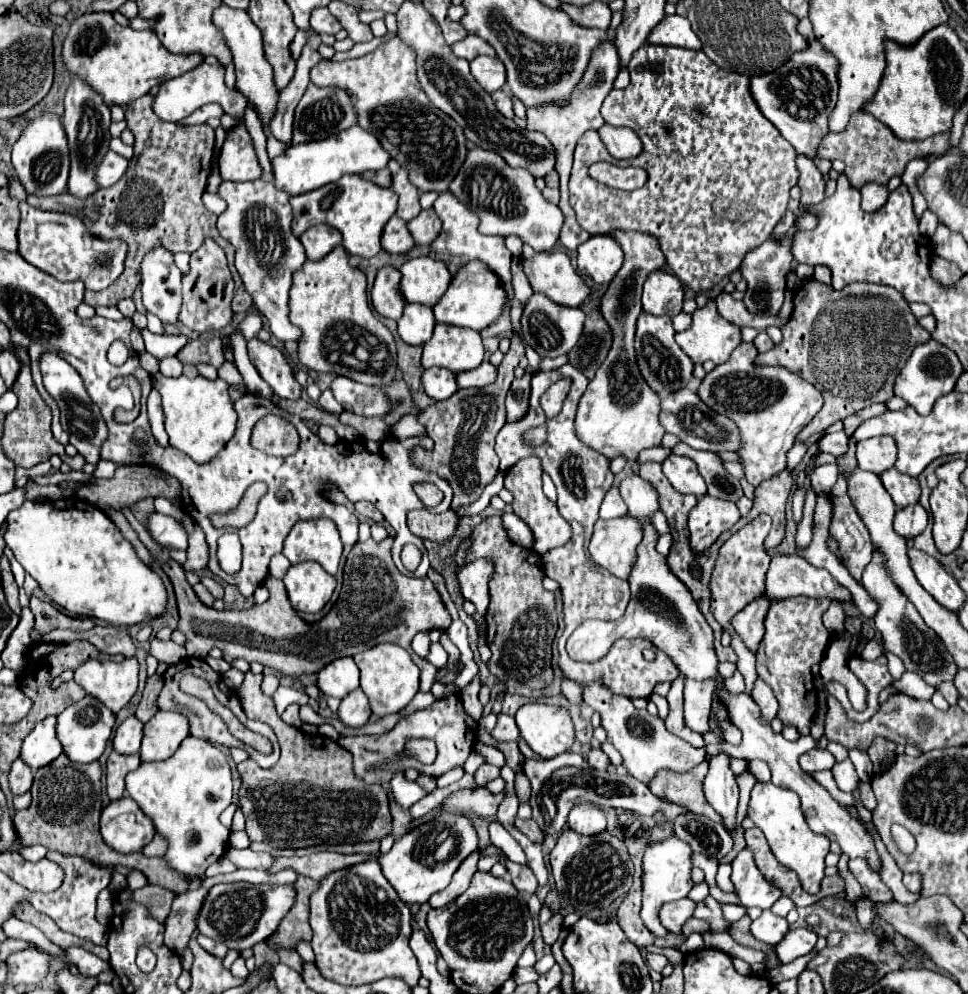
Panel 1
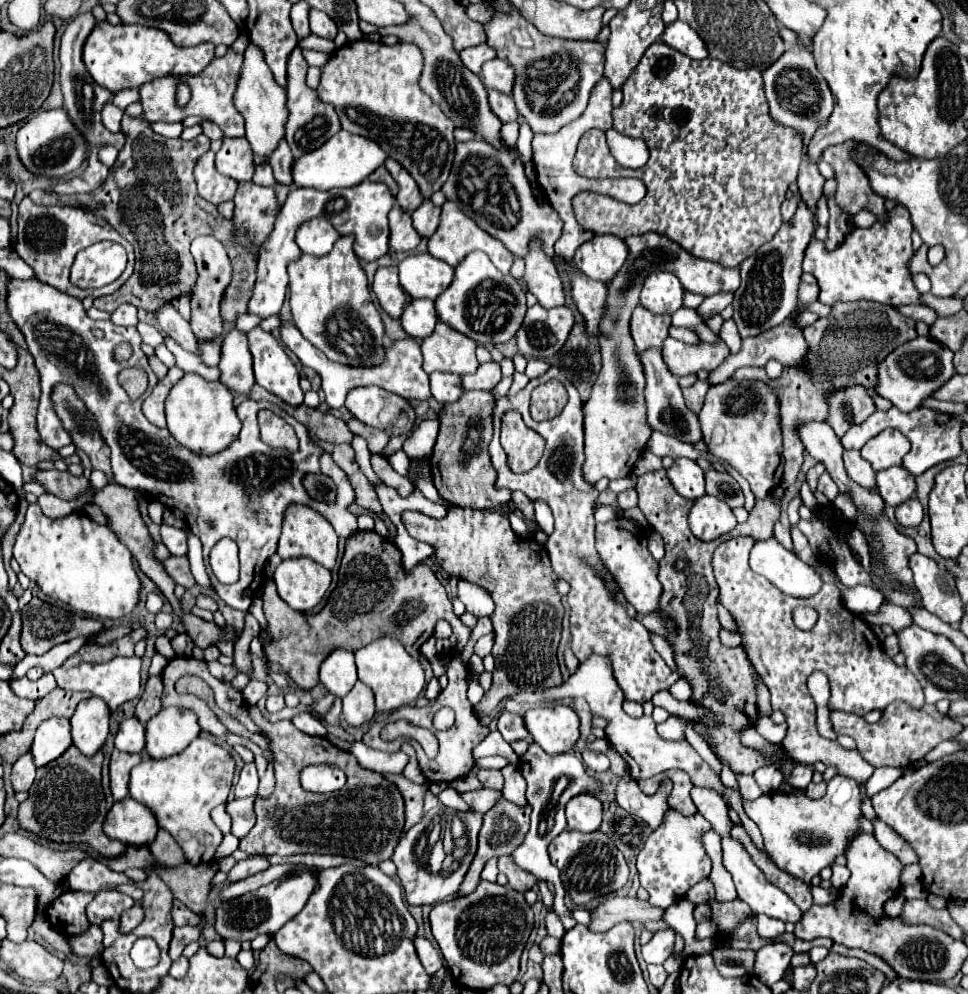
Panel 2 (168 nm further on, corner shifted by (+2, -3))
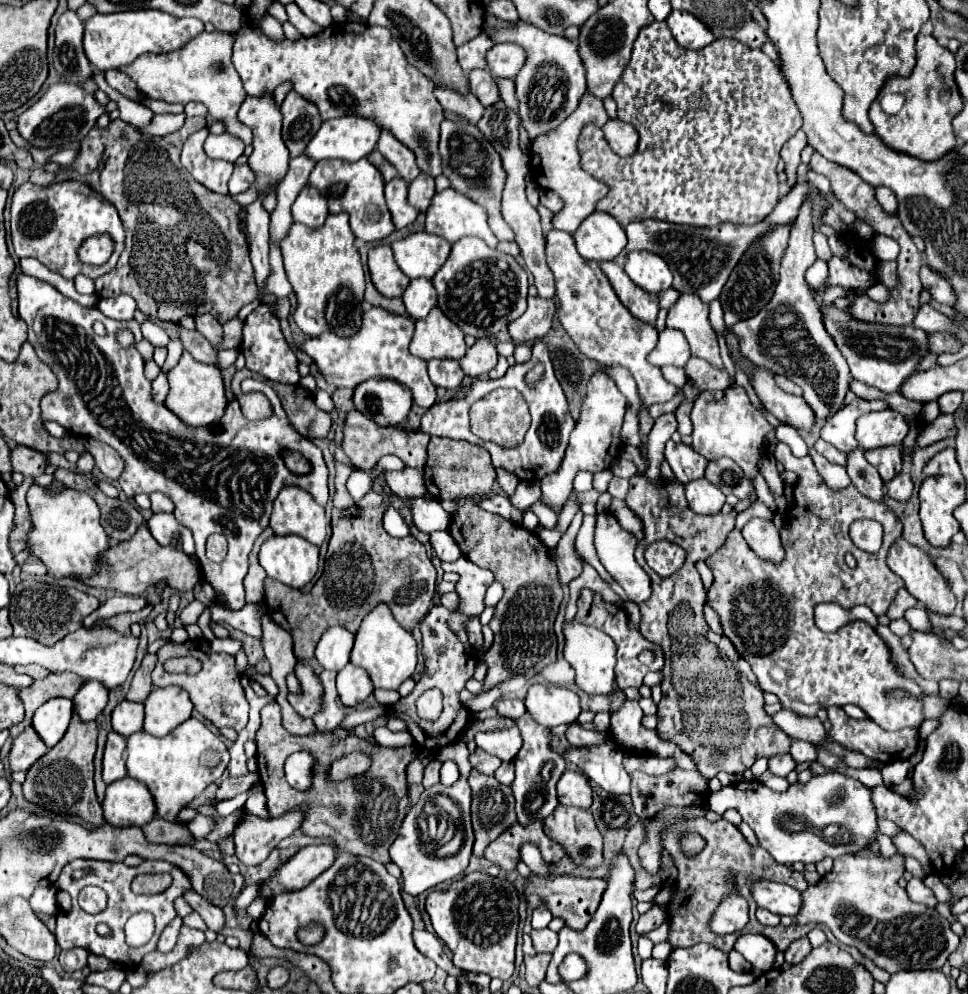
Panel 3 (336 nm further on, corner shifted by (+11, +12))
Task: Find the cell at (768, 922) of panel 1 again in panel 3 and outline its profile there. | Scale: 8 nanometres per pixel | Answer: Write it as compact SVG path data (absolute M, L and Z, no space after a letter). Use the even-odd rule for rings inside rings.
M758 908L756 910L756 918L758 918L760 924L766 924L766 926L780 924L780 916L774 914L774 912L770 912L770 910L764 910L764 908Z

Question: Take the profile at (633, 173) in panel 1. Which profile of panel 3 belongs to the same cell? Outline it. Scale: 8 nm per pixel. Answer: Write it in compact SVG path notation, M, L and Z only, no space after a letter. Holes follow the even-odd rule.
M586 92L578 104L578 108L556 128L548 134L540 134L538 138L532 140L532 178L534 182L544 188L544 190L552 190L560 196L560 200L564 202L564 208L560 212L554 214L554 220L552 220L552 226L556 230L564 230L568 234L572 234L580 222L590 216L594 212L594 206L600 198L604 198L608 194L608 186L600 180L596 180L594 176L590 176L588 172L584 172L580 168L580 156L578 156L578 150L576 150L576 142L578 142L578 136L580 136L580 130L584 124L588 122L594 122L596 126L604 126L608 120L608 114L604 110L604 104L602 100L598 100L596 96L592 96L590 92Z

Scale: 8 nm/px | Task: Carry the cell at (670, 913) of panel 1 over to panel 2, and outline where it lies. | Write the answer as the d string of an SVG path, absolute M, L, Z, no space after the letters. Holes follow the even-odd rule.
M611 897L597 905L591 911L589 931L607 931L617 921L659 921L663 917L663 909L651 907L647 901L639 901L633 897Z

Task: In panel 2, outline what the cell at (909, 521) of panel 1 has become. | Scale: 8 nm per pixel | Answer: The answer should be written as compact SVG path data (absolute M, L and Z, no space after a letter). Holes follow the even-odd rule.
M911 497L905 503L901 503L899 507L895 507L895 517L905 527L917 527L923 519L923 507L921 507L919 499Z

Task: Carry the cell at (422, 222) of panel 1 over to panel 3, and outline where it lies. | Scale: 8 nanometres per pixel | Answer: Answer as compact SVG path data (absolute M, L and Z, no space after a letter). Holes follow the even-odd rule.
M420 174L410 186L408 186L408 204L414 206L420 212L426 212L430 206L430 200L434 198L434 178L428 174Z

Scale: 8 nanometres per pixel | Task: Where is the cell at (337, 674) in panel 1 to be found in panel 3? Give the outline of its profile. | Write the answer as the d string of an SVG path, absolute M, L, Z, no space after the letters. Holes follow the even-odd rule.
M332 626L324 632L316 646L316 660L324 670L340 672L346 662L350 662L350 650L354 644L354 634L346 628Z

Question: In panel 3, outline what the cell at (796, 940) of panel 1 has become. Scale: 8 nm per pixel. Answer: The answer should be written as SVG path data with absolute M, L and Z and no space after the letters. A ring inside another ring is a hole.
M742 934L736 940L734 950L738 950L752 964L752 968L760 972L768 972L770 968L774 968L776 946L770 938L762 934Z

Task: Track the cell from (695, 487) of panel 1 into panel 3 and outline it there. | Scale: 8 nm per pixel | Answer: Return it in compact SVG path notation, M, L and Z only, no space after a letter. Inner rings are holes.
M668 440L666 450L664 450L664 458L668 460L676 480L680 480L682 484L688 484L688 482L704 476L706 460L694 448L690 448L682 442Z

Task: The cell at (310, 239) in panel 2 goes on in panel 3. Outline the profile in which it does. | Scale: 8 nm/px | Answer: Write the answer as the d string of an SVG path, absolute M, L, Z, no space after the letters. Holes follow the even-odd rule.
M304 188L292 204L292 220L308 228L320 228L328 218L326 200L314 188Z

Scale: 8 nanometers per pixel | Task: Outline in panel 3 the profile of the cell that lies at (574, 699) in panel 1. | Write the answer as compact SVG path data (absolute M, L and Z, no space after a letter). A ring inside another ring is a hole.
M588 563L583 565L580 576L571 581L568 585L570 602L566 608L566 622L574 620L576 614L576 601L580 595L580 590L588 588L601 595L604 601L612 604L620 604L620 597L604 582L597 571Z

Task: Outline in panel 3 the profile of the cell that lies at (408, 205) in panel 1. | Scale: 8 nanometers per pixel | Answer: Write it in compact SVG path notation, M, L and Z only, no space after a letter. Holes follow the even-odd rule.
M382 130L376 150L398 170L398 178L402 178L406 184L410 184L420 174L412 152L404 148L404 144L400 144L396 138L392 138L388 130Z

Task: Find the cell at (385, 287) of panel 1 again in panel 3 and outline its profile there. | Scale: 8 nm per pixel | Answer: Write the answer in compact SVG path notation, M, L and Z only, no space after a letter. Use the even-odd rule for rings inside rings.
M376 246L368 252L368 270L372 284L386 298L402 296L404 288L410 282L408 276L404 276L400 268L396 268L390 246Z

